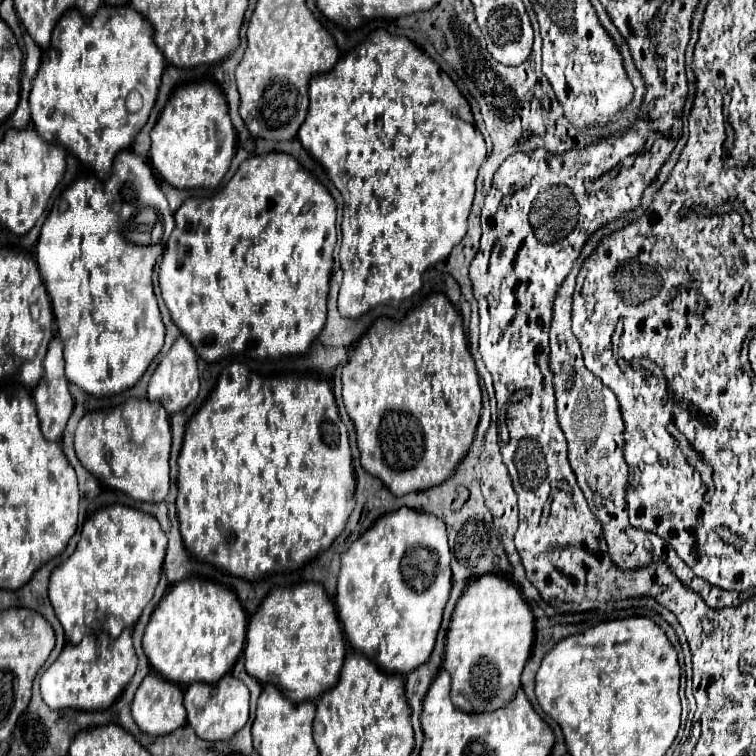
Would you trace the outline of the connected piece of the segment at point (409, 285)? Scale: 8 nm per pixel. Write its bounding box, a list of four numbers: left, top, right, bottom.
[299,29,487,319]

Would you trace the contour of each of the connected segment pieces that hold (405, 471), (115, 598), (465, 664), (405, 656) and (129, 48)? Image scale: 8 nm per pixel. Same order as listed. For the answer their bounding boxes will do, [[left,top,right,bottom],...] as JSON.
[[341,293,481,495],[49,505,167,645],[443,573,535,713],[335,507,451,675],[29,5,165,177]]

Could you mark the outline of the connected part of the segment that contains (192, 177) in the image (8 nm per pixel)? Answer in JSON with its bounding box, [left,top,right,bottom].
[149,83,237,189]

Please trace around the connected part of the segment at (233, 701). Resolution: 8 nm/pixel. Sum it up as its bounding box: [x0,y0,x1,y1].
[185,673,249,741]

